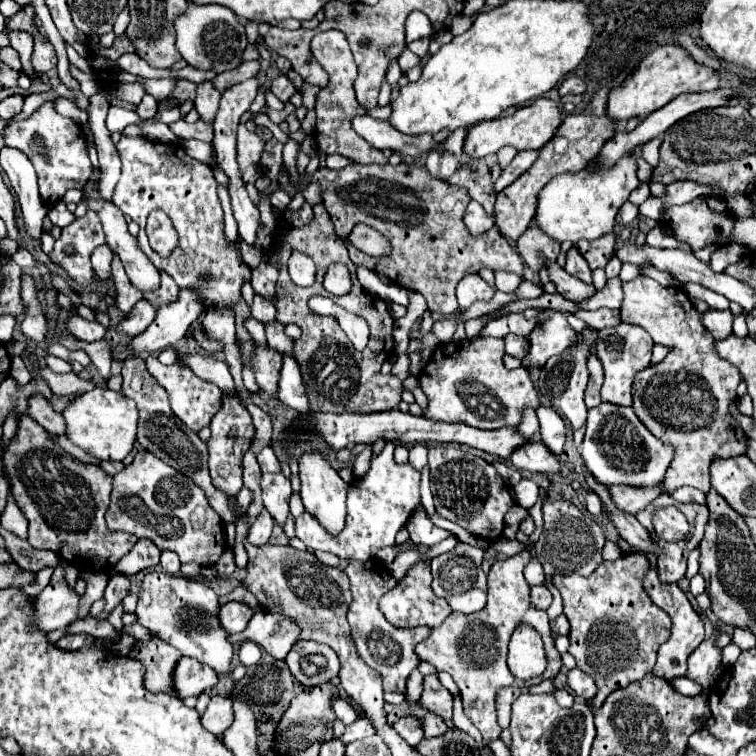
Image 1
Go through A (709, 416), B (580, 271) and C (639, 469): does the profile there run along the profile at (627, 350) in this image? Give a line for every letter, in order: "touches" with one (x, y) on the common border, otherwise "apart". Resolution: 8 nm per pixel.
A: touches (632, 383)
B: apart
C: touches (616, 403)

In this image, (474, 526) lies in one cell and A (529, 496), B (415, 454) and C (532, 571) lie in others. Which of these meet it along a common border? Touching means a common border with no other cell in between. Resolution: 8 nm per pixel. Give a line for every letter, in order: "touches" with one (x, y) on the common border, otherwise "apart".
A: touches (512, 495)
B: touches (427, 455)
C: apart

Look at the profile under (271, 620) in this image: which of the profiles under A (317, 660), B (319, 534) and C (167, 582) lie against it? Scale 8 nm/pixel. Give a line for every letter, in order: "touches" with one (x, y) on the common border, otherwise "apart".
A: touches (290, 649)
B: apart
C: touches (229, 642)

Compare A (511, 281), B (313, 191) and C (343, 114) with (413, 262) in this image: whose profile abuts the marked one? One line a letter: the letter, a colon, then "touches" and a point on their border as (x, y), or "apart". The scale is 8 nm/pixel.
A: touches (509, 271)
B: touches (320, 187)
C: touches (370, 163)

